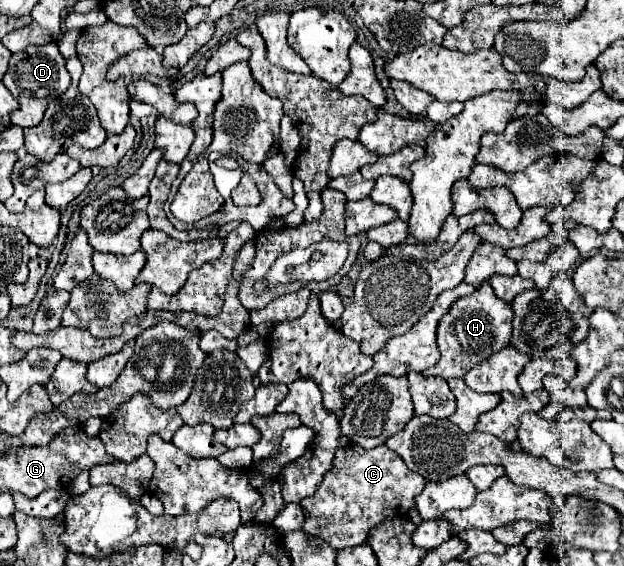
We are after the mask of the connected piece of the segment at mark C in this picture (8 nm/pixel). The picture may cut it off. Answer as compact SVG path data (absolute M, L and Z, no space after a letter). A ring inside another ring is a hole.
M344 446L334 454L332 468L324 474L324 482L312 498L302 500L302 508L310 512L304 532L318 536L336 550L364 544L370 530L386 518L408 516L416 506L416 496L426 488L426 478L408 470L408 466L388 446L364 450L360 446Z

